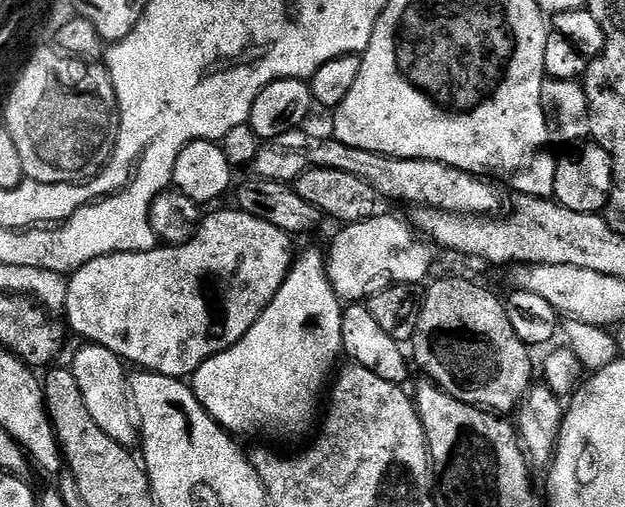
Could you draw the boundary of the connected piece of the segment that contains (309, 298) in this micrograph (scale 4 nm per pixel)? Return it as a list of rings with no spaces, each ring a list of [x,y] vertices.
[[[310,250],[306,254],[306,282],[294,282],[295,280],[287,280],[280,288],[280,292],[276,292],[276,296],[268,304],[268,308],[256,320],[256,324],[252,324],[252,328],[248,333],[238,341],[232,348],[228,348],[224,352],[220,352],[216,356],[212,356],[204,364],[200,364],[200,368],[192,375],[192,389],[196,400],[200,400],[200,404],[206,409],[211,416],[218,422],[223,430],[231,435],[238,434],[263,434],[266,438],[294,438],[297,434],[302,434],[314,422],[314,413],[318,410],[318,401],[323,401],[324,391],[327,389],[328,383],[331,381],[332,375],[335,373],[334,365],[338,362],[338,357],[343,357],[342,348],[342,312],[344,303],[338,294],[332,288],[330,278],[326,275],[326,259],[323,251]]]

